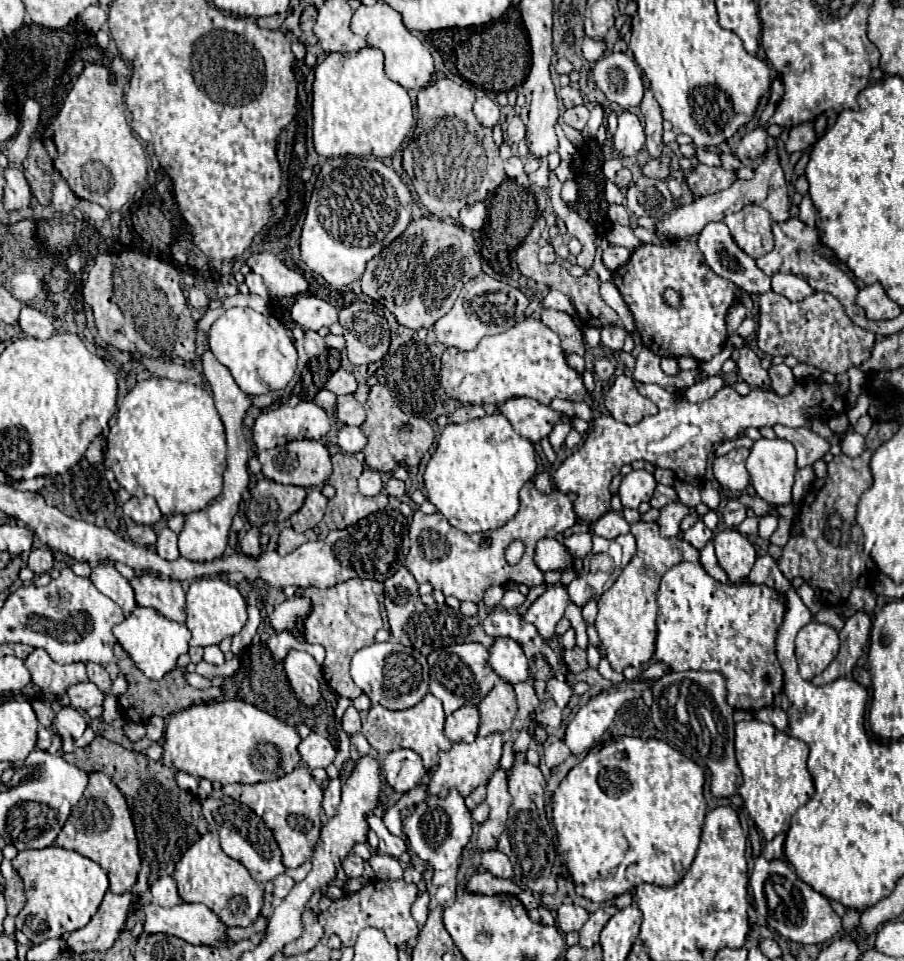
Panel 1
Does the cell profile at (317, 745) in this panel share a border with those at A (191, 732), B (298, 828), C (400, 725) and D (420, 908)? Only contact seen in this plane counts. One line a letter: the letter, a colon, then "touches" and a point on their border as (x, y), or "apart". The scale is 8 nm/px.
A: touches (298, 751)
B: touches (306, 766)
C: apart
D: apart

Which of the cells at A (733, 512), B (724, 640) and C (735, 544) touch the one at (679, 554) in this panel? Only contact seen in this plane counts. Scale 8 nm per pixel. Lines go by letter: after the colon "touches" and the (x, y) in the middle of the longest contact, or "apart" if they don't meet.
A: apart
B: touches (656, 618)
C: apart

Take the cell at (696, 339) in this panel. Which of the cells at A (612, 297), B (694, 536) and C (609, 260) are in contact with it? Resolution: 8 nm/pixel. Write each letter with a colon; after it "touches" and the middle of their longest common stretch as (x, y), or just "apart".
A: touches (625, 303)
B: apart
C: touches (623, 263)

